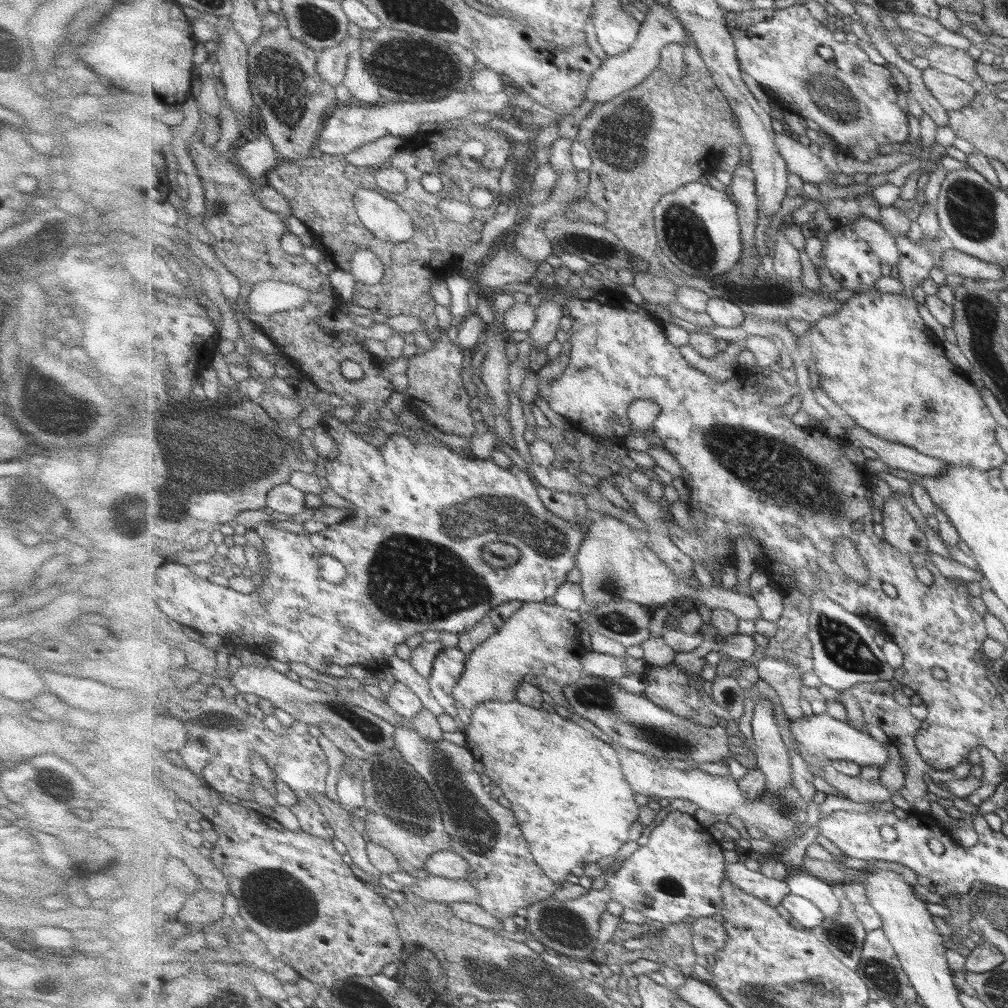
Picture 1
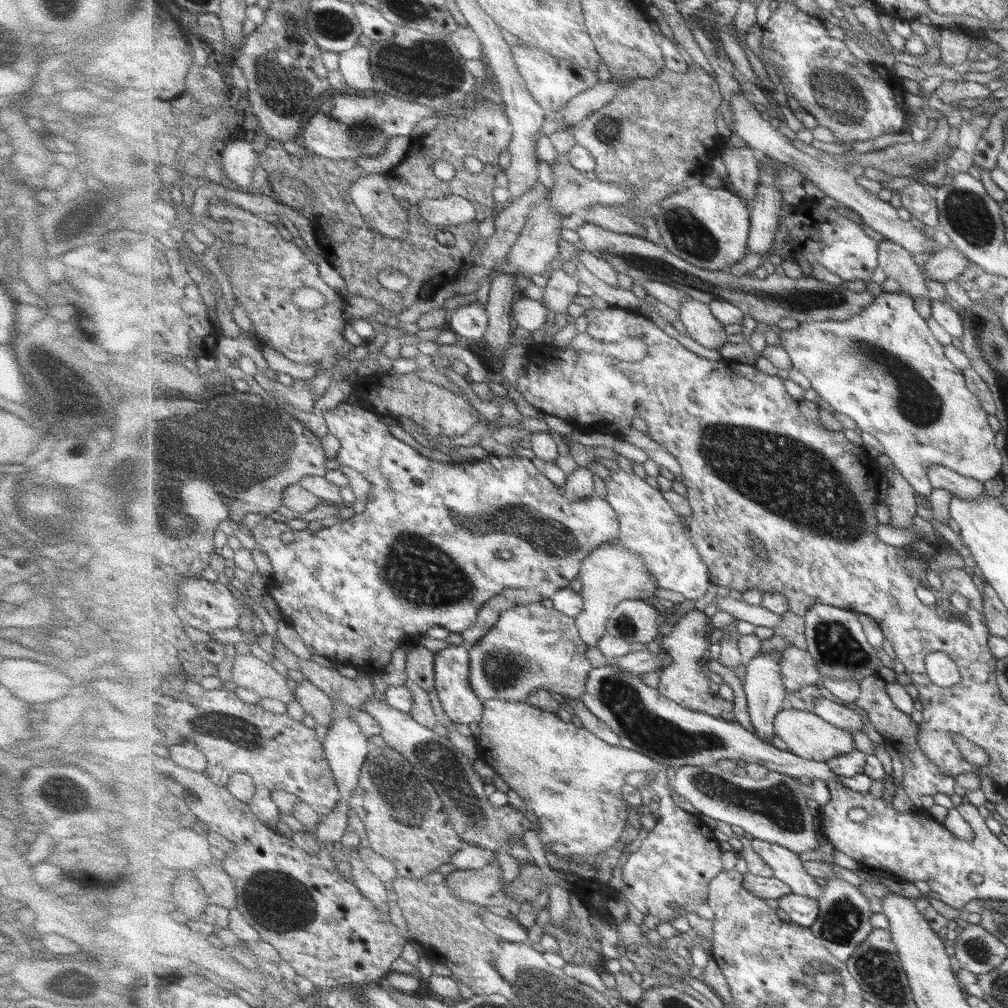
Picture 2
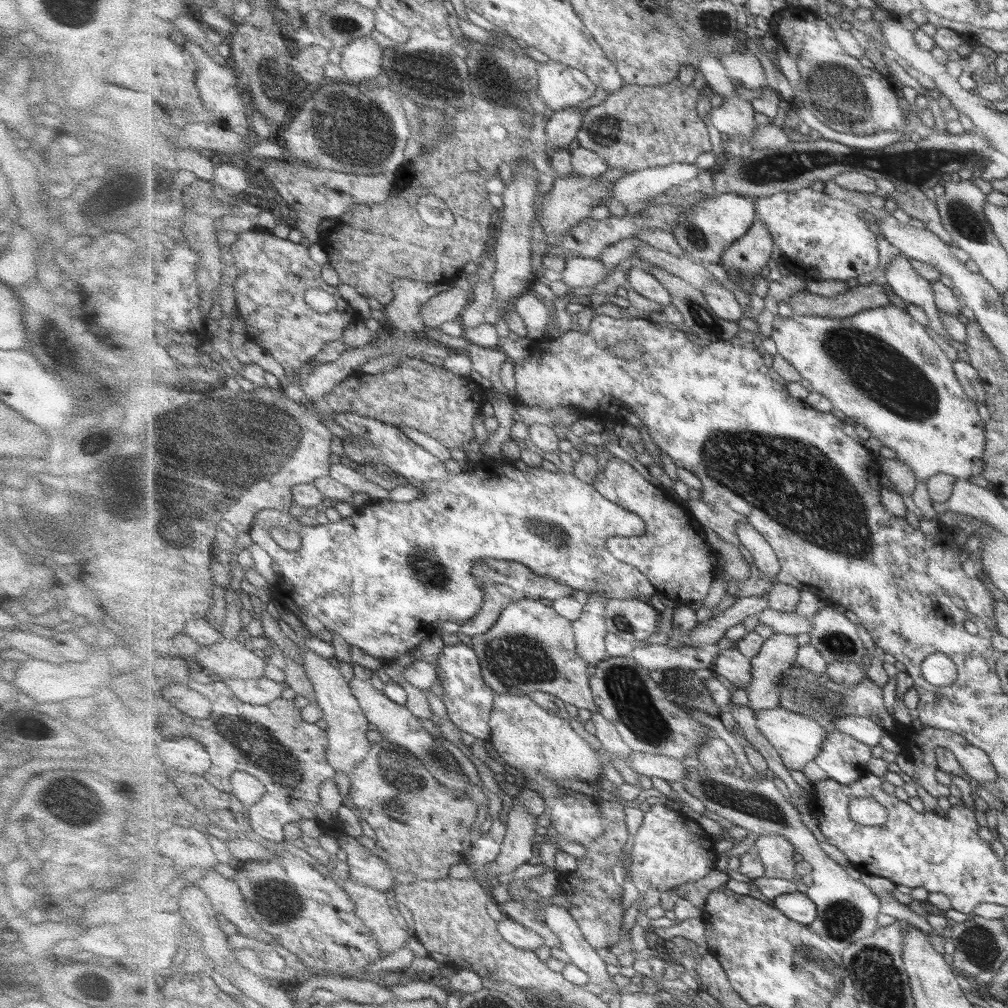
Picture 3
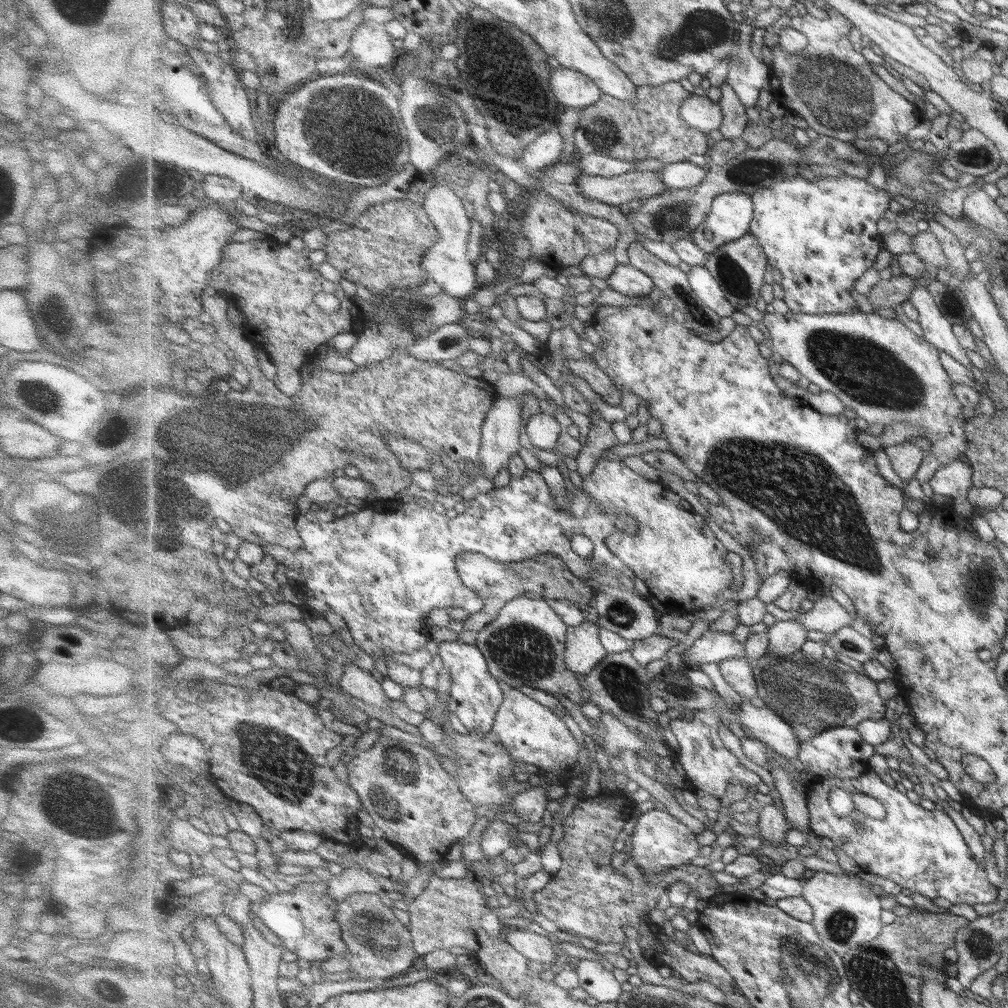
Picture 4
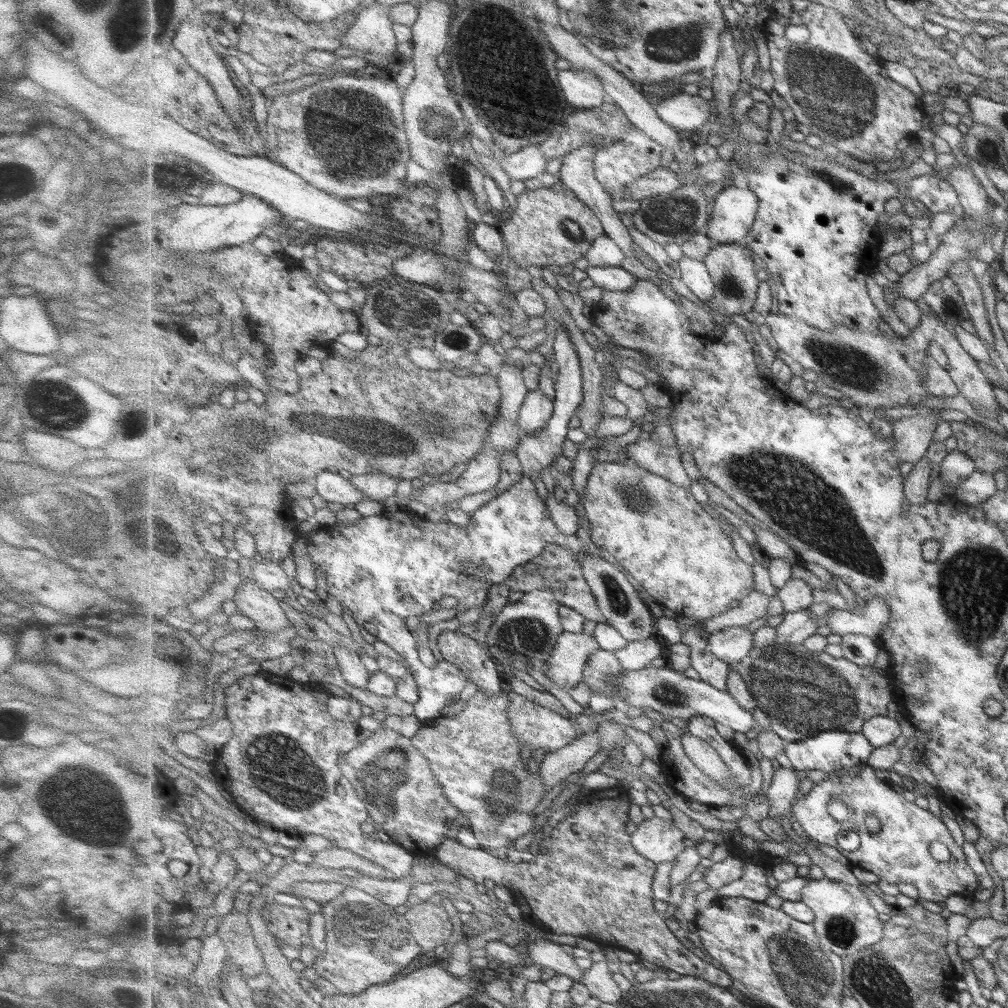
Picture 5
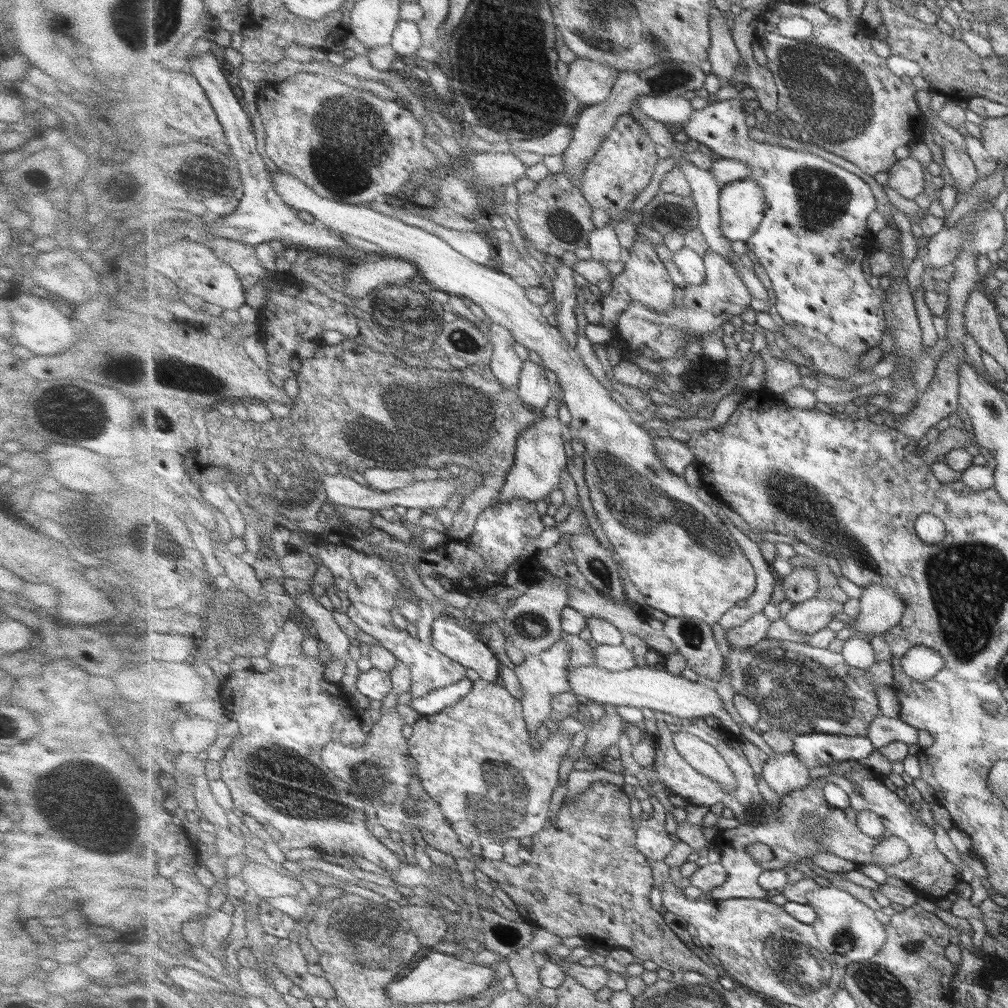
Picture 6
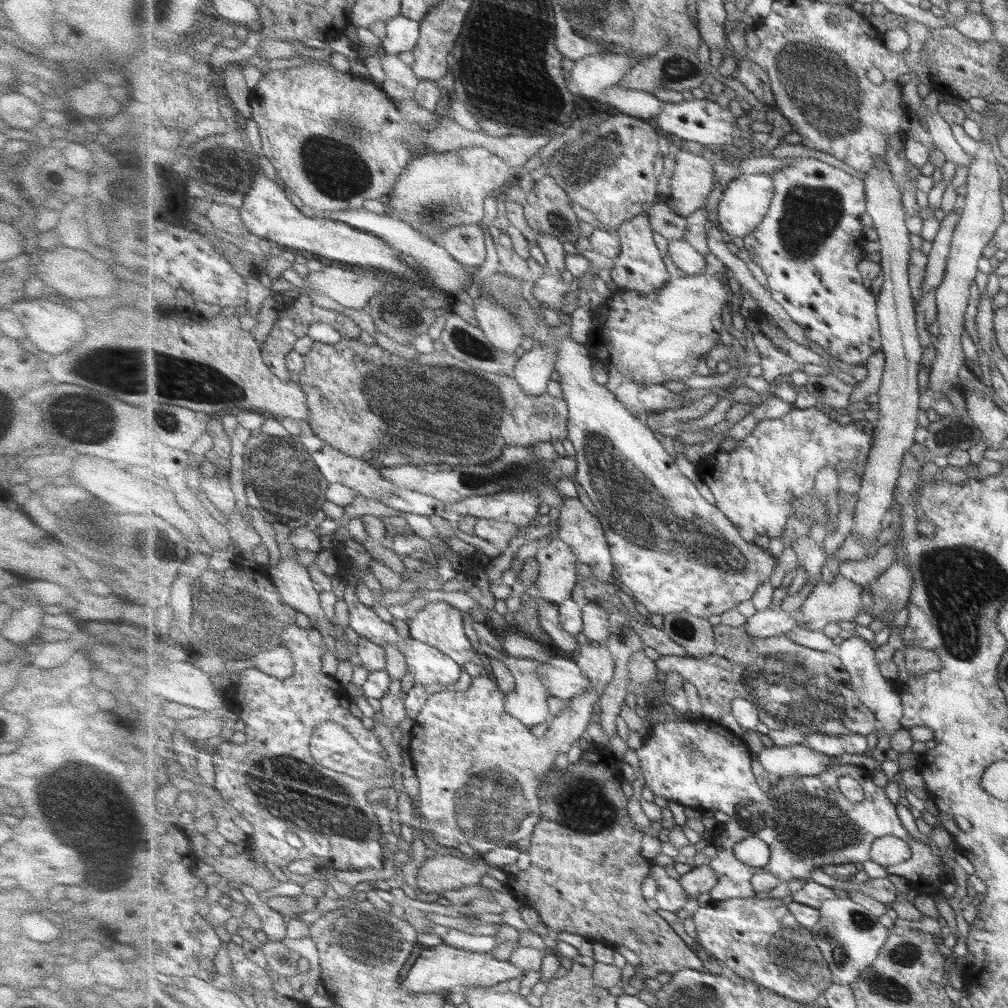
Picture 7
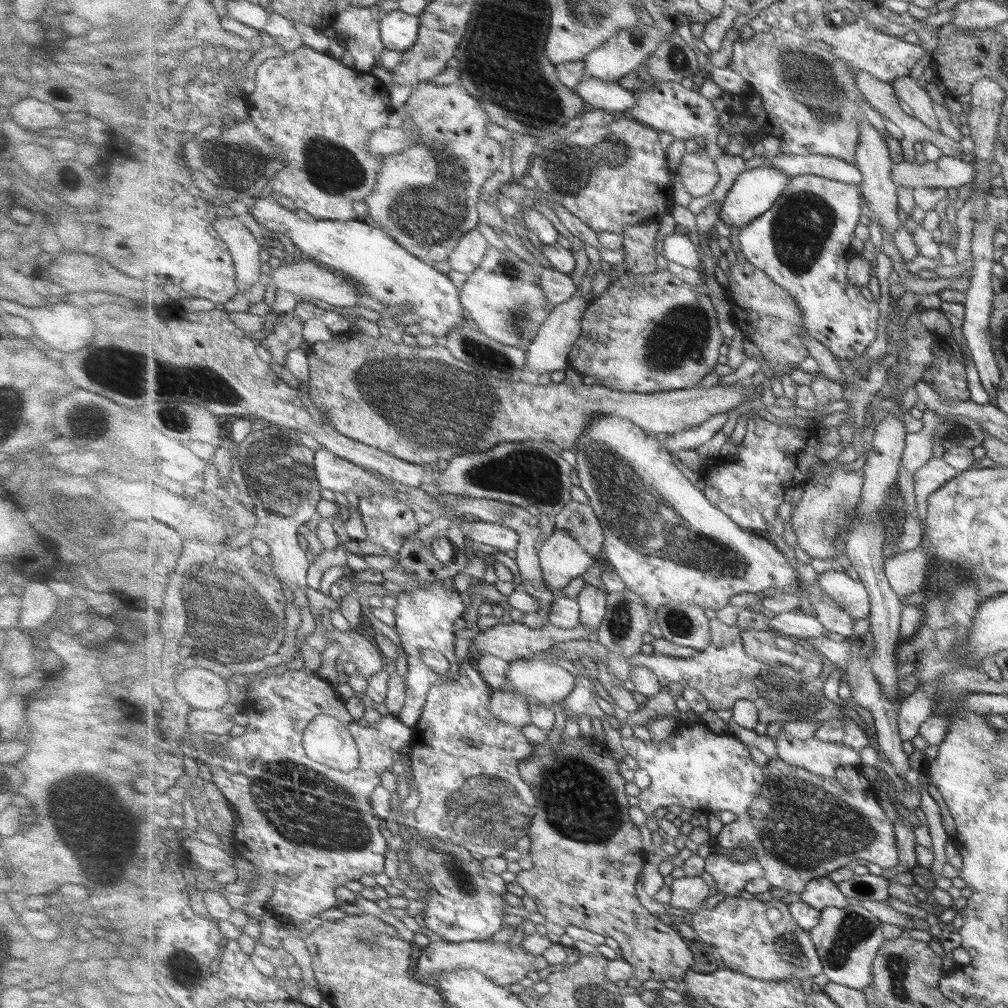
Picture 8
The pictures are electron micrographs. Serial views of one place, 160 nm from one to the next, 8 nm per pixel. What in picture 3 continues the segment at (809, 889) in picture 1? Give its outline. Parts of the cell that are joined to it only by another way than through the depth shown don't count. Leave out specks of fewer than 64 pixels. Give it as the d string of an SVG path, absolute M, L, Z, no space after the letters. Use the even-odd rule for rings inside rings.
M763 835L750 842L765 868L764 877L782 880L801 881L801 873L795 862L795 848L791 842L780 835Z

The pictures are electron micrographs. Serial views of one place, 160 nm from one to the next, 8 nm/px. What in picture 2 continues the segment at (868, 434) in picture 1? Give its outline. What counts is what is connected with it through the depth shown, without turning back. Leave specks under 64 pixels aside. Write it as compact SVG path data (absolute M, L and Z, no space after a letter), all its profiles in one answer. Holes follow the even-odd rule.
M933 465L929 470L929 481L933 489L945 489L959 498L971 500L985 496L985 488L979 480L962 476L950 468Z

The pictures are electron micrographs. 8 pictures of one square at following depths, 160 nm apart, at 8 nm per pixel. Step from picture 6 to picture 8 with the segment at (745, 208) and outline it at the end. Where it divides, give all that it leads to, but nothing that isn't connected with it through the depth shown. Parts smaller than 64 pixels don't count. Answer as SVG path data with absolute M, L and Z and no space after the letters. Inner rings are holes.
M768 166L749 169L738 176L727 198L721 202L720 218L729 227L734 226L742 231L749 226L755 219L763 216L765 212L771 210L777 199L782 195L788 182L792 179L777 168Z

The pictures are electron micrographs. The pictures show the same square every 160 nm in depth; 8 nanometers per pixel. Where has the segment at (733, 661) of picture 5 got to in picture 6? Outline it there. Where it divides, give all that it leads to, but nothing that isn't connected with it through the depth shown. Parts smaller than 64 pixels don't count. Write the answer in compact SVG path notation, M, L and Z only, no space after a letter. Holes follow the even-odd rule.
M760 612L751 621L726 632L728 646L729 648L736 648L736 650L751 648L766 638L771 626L773 623L769 622L769 618L763 612Z

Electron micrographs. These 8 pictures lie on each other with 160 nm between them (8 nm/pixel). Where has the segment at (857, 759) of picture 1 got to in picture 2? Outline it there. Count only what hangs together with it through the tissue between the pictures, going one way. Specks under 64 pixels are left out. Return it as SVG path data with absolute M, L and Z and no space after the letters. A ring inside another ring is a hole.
M784 708L775 719L775 728L776 735L787 744L788 750L807 760L827 763L832 758L857 750L850 732L823 720L823 717L815 712Z

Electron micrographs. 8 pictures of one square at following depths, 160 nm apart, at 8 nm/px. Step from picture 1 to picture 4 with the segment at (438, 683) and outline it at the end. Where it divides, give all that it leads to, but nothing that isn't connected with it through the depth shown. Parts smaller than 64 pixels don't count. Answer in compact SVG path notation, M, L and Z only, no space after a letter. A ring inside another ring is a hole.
M459 640L440 643L440 658L451 676L448 710L472 732L487 734L492 731L499 707L504 701L506 687L497 680L488 667L486 656L477 644L467 644Z

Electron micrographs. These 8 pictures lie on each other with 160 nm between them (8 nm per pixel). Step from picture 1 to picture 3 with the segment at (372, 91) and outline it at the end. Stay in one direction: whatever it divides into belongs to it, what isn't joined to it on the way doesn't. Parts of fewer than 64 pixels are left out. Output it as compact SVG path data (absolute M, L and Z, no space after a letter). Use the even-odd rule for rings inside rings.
M370 37L351 39L348 45L342 49L340 67L345 73L344 82L349 84L363 84L367 80L377 78L383 68L383 48Z

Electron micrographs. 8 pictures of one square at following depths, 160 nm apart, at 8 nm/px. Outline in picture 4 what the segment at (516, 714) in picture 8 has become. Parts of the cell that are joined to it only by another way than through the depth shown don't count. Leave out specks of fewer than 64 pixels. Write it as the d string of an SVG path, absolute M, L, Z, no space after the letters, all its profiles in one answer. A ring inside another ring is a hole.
M587 620L577 627L569 627L567 632L566 660L568 667L584 678L606 656L607 649L599 637L600 627Z

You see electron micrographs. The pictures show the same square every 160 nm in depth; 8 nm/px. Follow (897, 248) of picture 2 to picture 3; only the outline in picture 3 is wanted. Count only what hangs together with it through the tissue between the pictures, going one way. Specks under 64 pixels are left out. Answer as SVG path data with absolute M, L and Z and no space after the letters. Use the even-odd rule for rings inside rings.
M899 254L888 263L883 273L886 277L886 284L907 305L917 305L925 310L930 320L928 326L936 332L936 335L943 336L945 342L951 339L941 322L932 282L916 271L912 259Z

